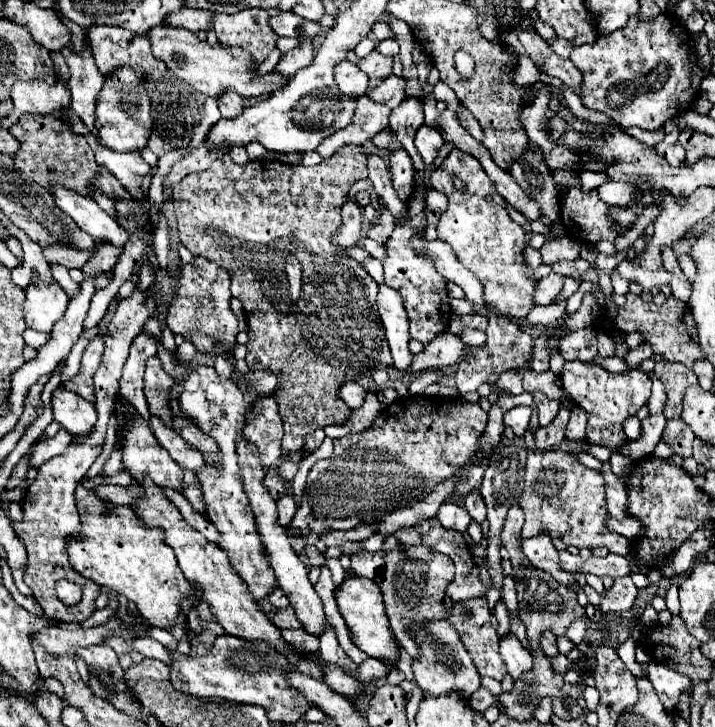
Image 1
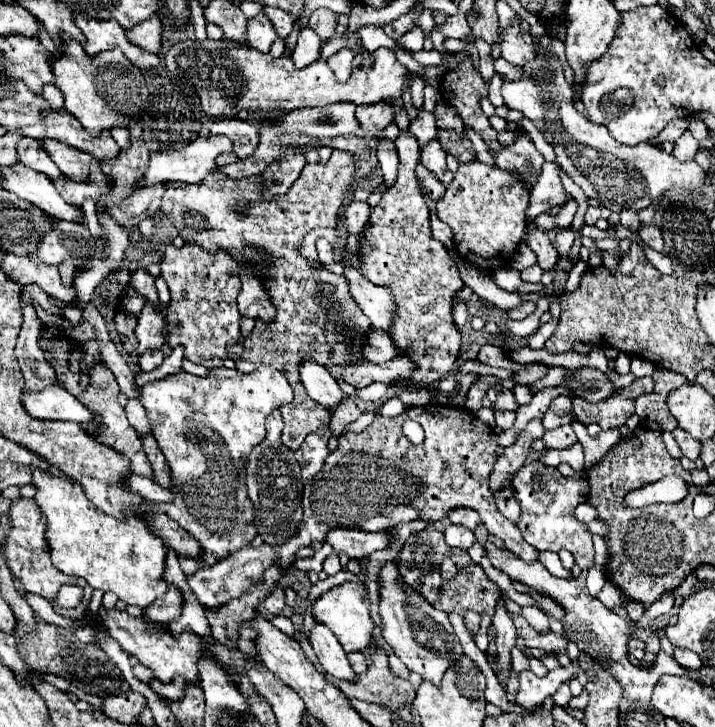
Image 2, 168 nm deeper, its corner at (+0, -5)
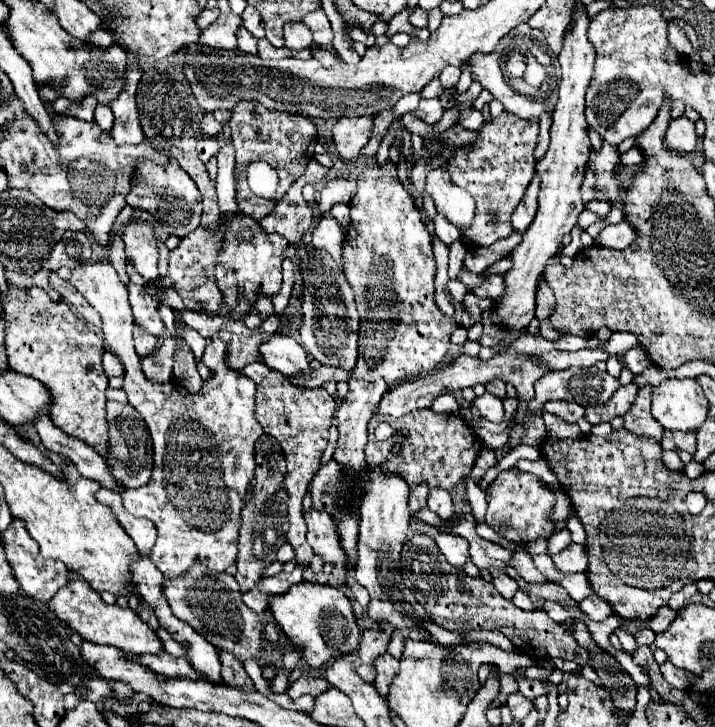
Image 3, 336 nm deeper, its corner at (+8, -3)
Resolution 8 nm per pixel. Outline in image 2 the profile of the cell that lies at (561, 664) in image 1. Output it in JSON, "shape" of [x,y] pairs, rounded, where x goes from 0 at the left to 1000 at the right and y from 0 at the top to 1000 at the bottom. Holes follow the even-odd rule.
{"shape":[[[789,938],[785,941],[782,948],[775,956],[775,967],[782,970],[782,971],[792,971],[794,970],[796,964],[799,963],[799,952],[797,952],[797,945],[794,938]]]}

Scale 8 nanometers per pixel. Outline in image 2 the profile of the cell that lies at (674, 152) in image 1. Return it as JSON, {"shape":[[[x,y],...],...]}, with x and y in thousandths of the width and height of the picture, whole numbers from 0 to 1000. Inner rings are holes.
{"shape":[[[958,180],[947,194],[944,194],[944,202],[941,202],[941,216],[944,219],[950,219],[950,221],[955,221],[955,224],[961,224],[961,221],[966,221],[969,216],[972,216],[972,208],[978,205],[978,194],[964,183],[964,180]]]}

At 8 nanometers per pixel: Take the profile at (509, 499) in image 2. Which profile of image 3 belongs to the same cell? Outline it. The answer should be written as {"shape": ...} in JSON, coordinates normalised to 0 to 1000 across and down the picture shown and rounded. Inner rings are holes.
{"shape":[[[676,615],[676,620],[670,620],[670,631],[664,631],[664,642],[662,642],[662,648],[659,648],[659,656],[662,656],[664,662],[673,659],[673,656],[678,653],[678,648],[681,648],[684,642],[690,642],[692,637],[695,637],[692,620],[684,618],[684,615]]]}

